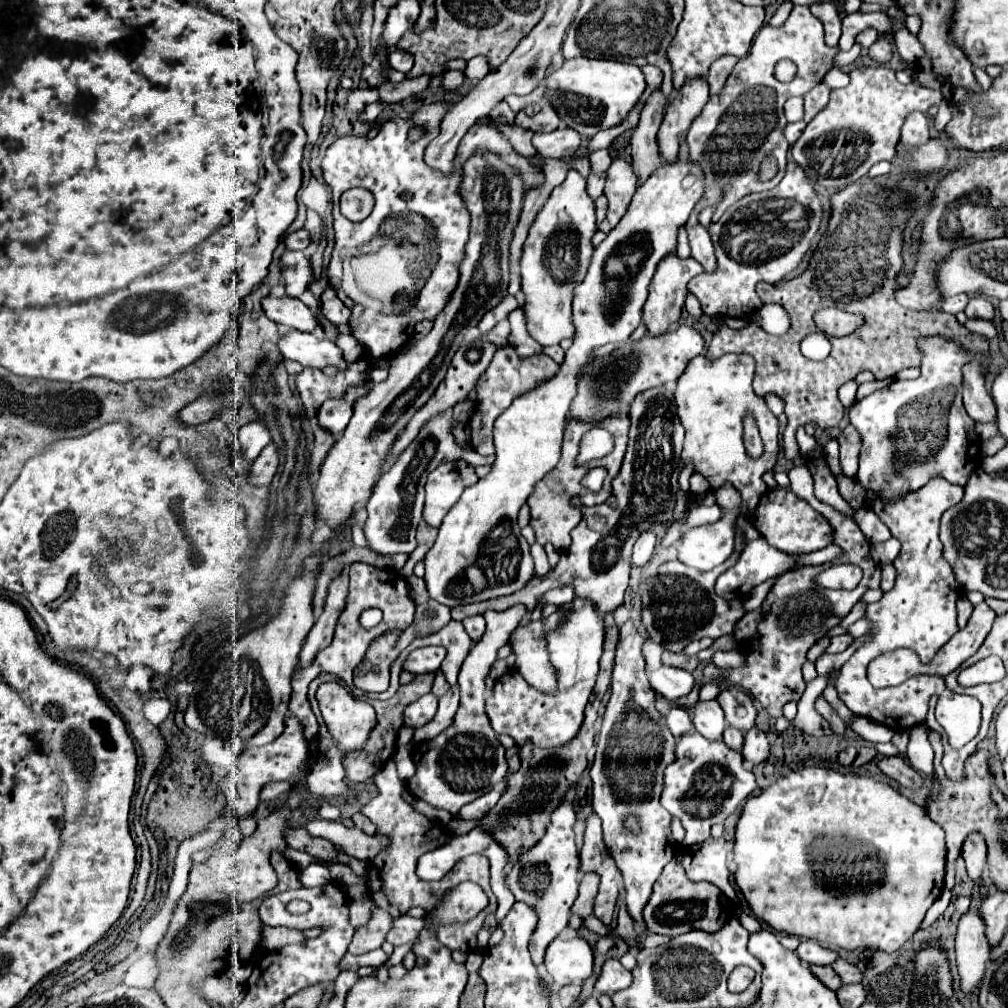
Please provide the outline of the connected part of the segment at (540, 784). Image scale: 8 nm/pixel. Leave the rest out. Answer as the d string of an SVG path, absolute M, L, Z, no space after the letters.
M607 613L605 617L605 643L603 643L603 657L601 657L601 671L593 689L593 695L587 703L585 709L585 721L581 725L579 735L575 737L575 741L571 741L565 747L557 747L557 749L541 749L535 747L531 741L525 743L523 747L519 747L519 757L521 757L521 769L509 779L509 787L507 791L501 795L499 803L495 805L493 811L489 811L481 821L459 821L453 819L447 827L455 833L455 835L463 835L469 829L473 829L473 825L483 823L485 829L489 829L489 833L493 833L493 837L497 837L497 841L501 841L501 845L505 845L505 849L509 849L509 855L519 853L521 849L529 849L529 845L535 845L541 839L541 833L545 833L545 821L549 821L549 813L553 813L553 809L559 803L559 797L563 797L573 785L577 785L583 769L587 767L587 751L593 747L593 723L597 719L597 709L601 705L601 699L605 695L605 691L609 689L611 683L611 671L613 671L613 659L615 659L615 647L619 641L619 627L613 621L613 615Z

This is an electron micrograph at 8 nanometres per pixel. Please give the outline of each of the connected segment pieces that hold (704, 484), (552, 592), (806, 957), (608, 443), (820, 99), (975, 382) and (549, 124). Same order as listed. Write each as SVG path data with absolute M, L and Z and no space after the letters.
M698 473L690 477L690 491L689 495L698 495L707 492L710 487L708 481Z
M561 585L561 587L549 589L547 593L543 593L543 597L537 601L537 605L539 605L541 601L545 601L545 603L553 603L553 605L561 605L561 603L571 601L573 597L575 597L573 587L571 587L571 585Z
M801 941L801 945L795 949L797 957L805 963L813 963L813 965L831 965L839 955L831 949L825 949L821 947L819 943L815 941Z
M599 427L589 429L579 445L579 455L575 459L575 465L585 465L593 459L601 459L613 451L613 435L609 435L605 429Z
M819 83L809 93L803 95L803 99L805 99L805 117L803 117L803 121L805 123L809 123L827 105L829 93L831 93L831 89L825 83Z
M979 361L963 367L963 403L973 421L995 421L995 409L985 389L985 375Z
M543 103L543 109L533 117L525 115L523 111L517 113L515 125L523 127L527 131L533 131L533 133L549 133L559 127L559 117L557 117L557 113L553 113L553 107L549 103Z

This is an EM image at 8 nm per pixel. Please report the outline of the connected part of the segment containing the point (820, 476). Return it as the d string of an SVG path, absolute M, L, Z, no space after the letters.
M821 455L813 457L809 463L807 463L807 469L811 471L813 479L815 479L815 497L819 501L825 501L837 509L841 509L845 515L851 517L853 509L849 507L847 501L843 501L843 497L839 495L837 491L837 479L833 477L833 473L829 471L827 467L827 461L823 461Z

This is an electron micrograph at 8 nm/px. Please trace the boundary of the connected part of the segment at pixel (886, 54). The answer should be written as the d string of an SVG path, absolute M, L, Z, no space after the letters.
M879 37L879 39L869 47L869 55L871 55L871 59L875 59L875 61L879 61L879 63L887 63L887 61L893 57L893 47L891 47L891 43L889 43L887 39Z

